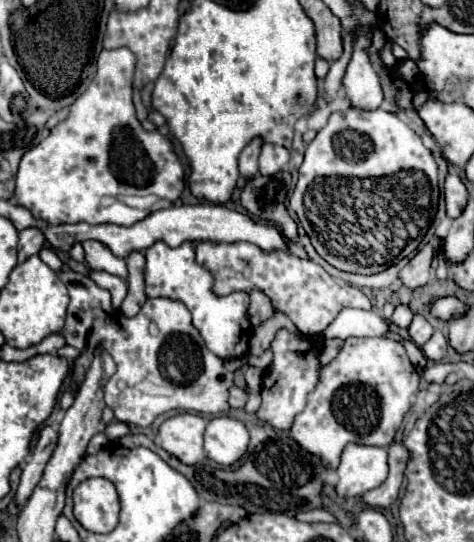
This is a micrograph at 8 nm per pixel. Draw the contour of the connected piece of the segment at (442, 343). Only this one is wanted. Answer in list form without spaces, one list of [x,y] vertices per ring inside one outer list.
[[[434,332],[432,338],[422,346],[422,354],[428,358],[428,360],[434,360],[434,362],[440,362],[444,356],[446,356],[446,348],[448,348],[448,340],[444,338],[442,332]]]

